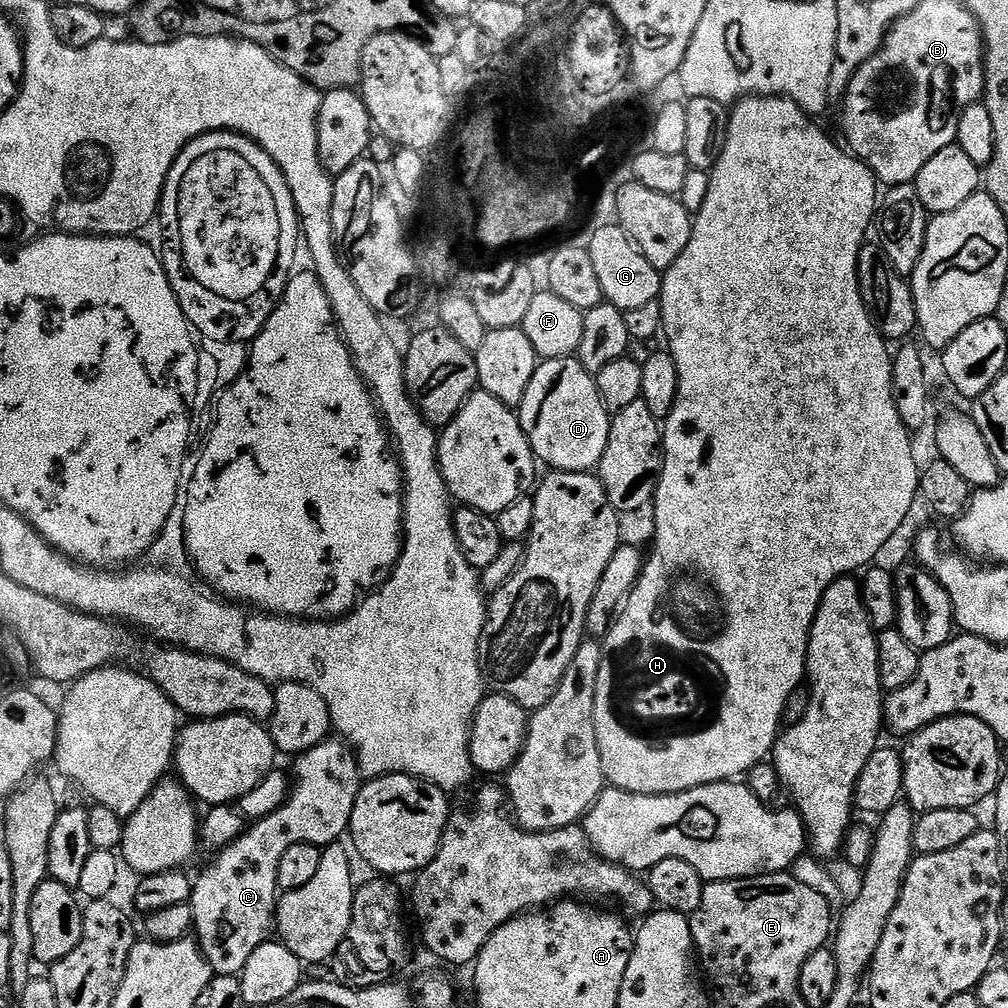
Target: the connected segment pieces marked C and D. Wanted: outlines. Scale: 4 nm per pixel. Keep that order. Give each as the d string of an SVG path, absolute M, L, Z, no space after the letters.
M329 738L308 752L295 757L296 780L291 785L288 798L274 814L265 820L257 820L228 848L221 848L215 853L212 865L199 877L195 877L192 886L192 927L194 939L200 945L200 952L212 967L217 976L239 976L250 954L258 950L258 946L269 943L274 932L274 917L278 903L278 862L282 862L282 854L290 850L290 846L299 844L315 844L327 846L341 839L340 835L349 831L352 823L354 802L362 787L360 767L356 761L356 753L340 738Z
M567 356L537 363L534 378L530 378L530 386L526 386L526 394L518 406L518 415L532 447L532 455L541 465L549 464L549 469L558 472L592 472L599 469L602 454L606 454L612 416L598 394L595 375L586 371L579 359Z

